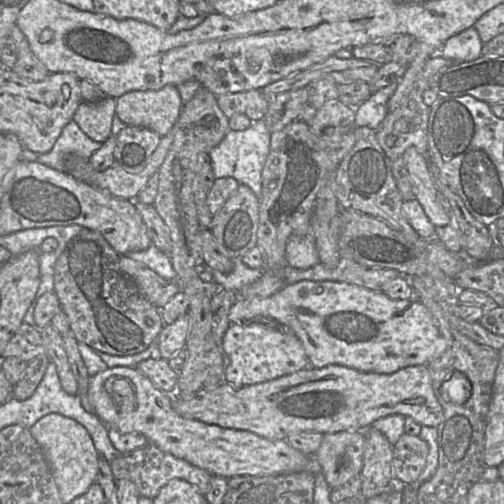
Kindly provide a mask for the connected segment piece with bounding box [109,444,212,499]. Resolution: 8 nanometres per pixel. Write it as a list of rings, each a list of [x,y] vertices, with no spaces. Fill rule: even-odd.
[[[147,444],[145,447],[130,452],[119,452],[109,463],[116,480],[131,481],[140,497],[148,499],[155,498],[160,489],[171,480],[186,481],[195,486],[199,493],[205,494],[212,479],[212,475],[206,470],[163,452],[153,444]]]

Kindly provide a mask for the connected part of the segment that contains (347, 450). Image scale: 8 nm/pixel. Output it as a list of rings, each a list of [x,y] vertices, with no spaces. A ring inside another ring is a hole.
[[[361,430],[324,434],[321,445],[313,457],[319,464],[321,474],[331,489],[339,488],[359,475],[363,466],[364,443],[365,433]]]

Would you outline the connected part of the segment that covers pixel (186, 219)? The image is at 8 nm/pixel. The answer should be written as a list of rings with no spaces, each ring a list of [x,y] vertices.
[[[200,87],[195,96],[182,107],[173,128],[173,140],[166,158],[156,173],[159,178],[158,193],[153,206],[170,230],[172,249],[168,256],[177,273],[175,280],[167,280],[125,255],[119,258],[121,270],[137,285],[140,293],[155,307],[163,307],[177,293],[182,292],[189,301],[187,316],[190,330],[184,350],[186,359],[179,371],[174,393],[177,398],[189,400],[199,392],[215,389],[225,382],[228,359],[224,353],[222,339],[213,337],[212,319],[222,304],[223,286],[213,281],[204,281],[200,275],[202,249],[200,232],[210,225],[212,214],[207,206],[207,196],[216,177],[210,161],[211,150],[218,145],[230,130],[227,117],[217,103],[217,96]]]

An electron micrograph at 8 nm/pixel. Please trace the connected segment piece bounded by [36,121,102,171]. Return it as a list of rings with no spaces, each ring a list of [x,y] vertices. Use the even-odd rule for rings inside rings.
[[[74,121],[68,123],[57,139],[53,149],[45,154],[39,154],[36,162],[56,170],[64,169],[64,156],[75,154],[85,160],[101,147],[102,143],[89,138]]]

